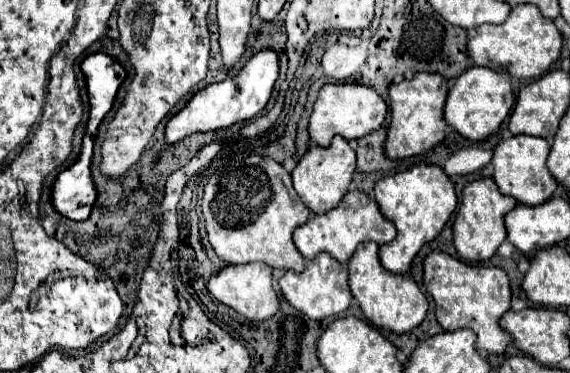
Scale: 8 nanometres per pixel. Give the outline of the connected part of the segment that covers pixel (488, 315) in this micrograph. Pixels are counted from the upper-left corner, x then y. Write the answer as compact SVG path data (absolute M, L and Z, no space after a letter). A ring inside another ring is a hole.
M429 253L423 261L423 285L435 301L435 317L445 331L471 329L477 335L475 349L481 353L505 353L511 343L509 333L499 327L501 315L511 305L511 289L505 271L485 265L467 265L445 253Z

